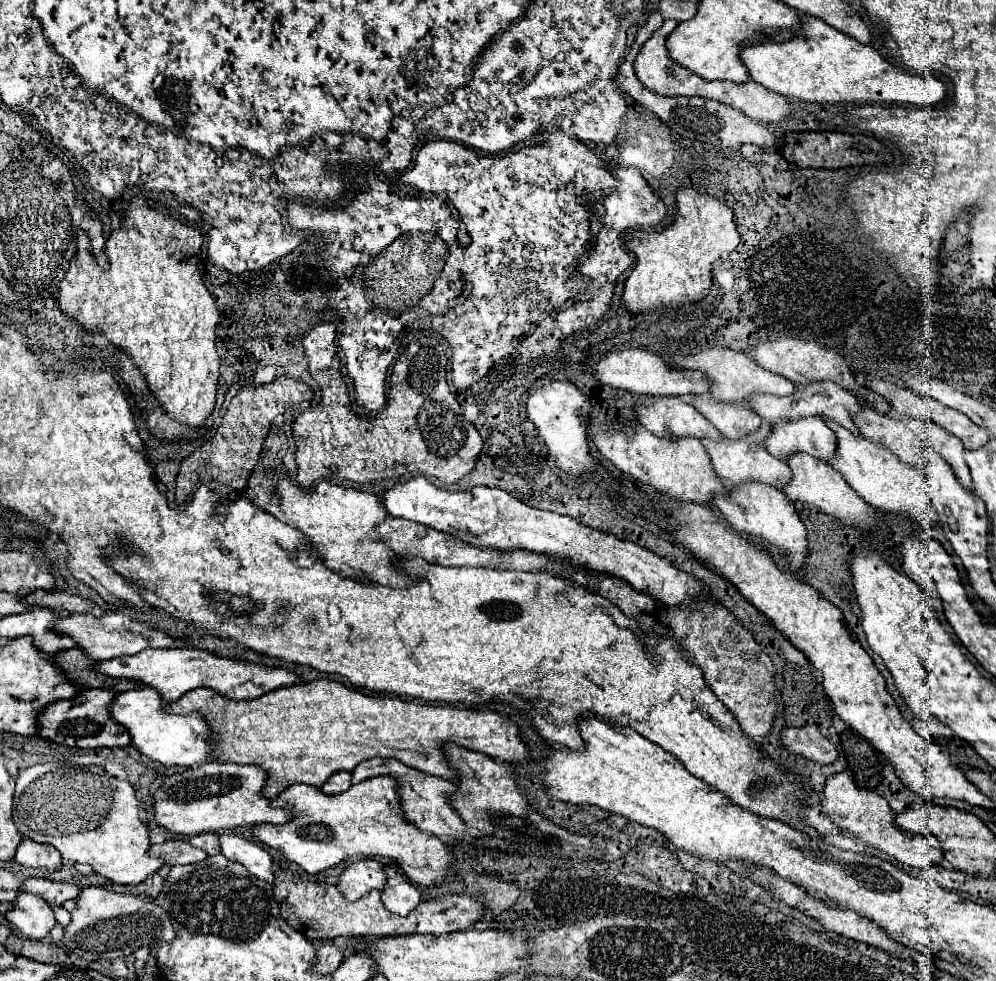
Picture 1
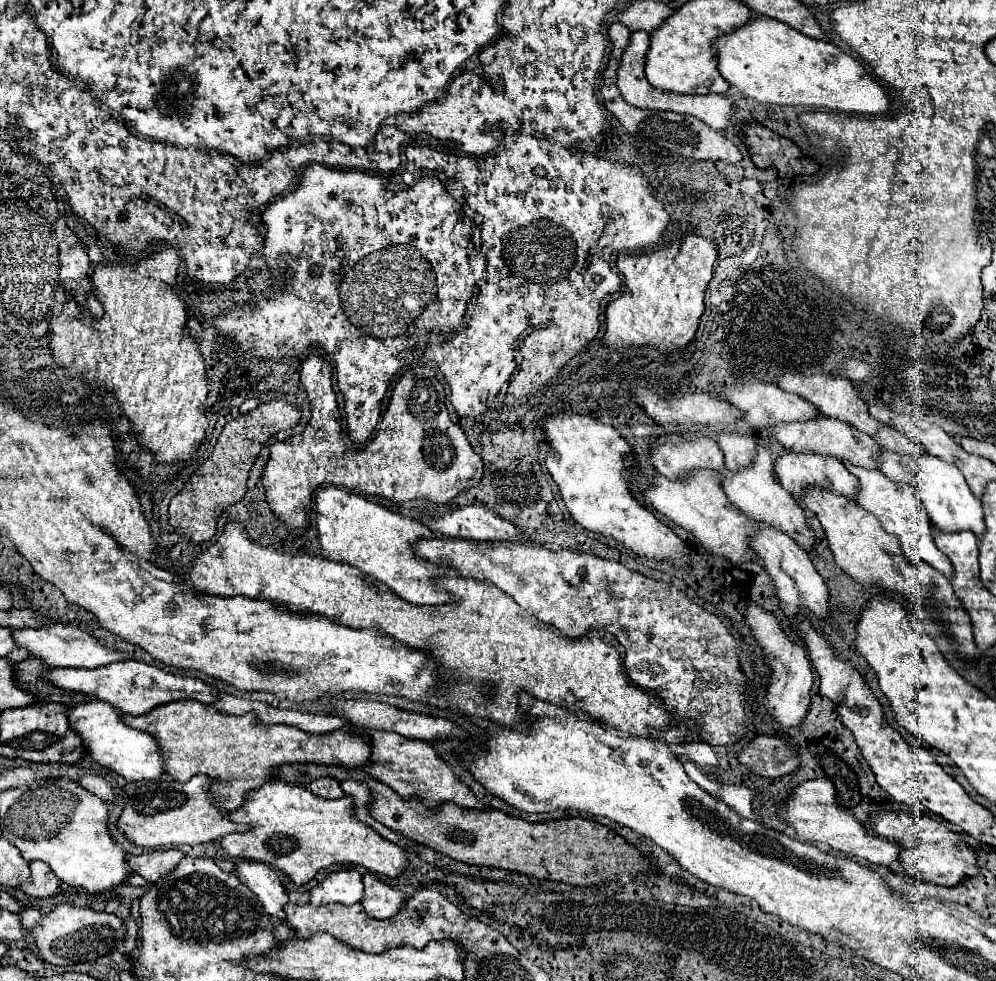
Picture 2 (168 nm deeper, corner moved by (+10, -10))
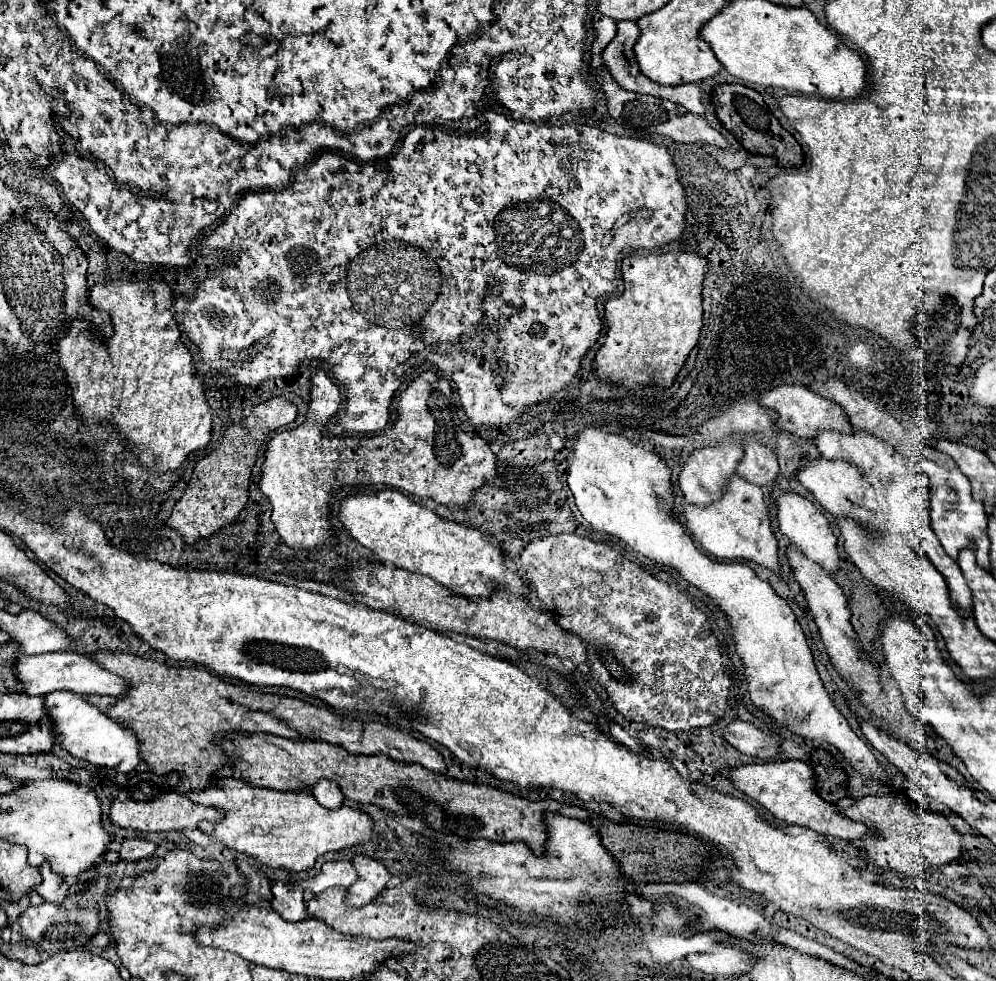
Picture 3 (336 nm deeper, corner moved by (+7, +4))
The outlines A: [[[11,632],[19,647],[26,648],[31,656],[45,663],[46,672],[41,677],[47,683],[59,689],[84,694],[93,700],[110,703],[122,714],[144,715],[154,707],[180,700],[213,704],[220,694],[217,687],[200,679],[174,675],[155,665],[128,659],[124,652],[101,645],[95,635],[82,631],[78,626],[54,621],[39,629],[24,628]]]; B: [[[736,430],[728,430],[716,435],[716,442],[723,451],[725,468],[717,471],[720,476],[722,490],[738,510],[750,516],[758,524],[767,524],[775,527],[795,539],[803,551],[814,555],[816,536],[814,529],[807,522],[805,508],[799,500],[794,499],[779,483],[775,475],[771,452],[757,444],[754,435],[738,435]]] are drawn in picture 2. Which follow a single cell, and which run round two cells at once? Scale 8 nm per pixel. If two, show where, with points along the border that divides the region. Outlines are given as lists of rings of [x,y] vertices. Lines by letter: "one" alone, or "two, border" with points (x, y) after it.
A: two, border (126, 659), (93, 668), (46, 668)
B: two, border (758, 445), (754, 459), (749, 466), (734, 471), (725, 468)

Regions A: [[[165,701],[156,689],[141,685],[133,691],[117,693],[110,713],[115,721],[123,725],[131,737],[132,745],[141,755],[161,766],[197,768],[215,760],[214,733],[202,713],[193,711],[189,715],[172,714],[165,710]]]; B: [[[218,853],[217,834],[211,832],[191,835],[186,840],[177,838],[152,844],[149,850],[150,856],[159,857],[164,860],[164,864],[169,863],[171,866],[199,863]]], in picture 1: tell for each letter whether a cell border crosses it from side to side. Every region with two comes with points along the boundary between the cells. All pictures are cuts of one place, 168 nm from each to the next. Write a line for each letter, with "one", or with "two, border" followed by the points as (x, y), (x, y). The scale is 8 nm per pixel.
A: one
B: two, border (186, 840), (198, 847), (209, 855)

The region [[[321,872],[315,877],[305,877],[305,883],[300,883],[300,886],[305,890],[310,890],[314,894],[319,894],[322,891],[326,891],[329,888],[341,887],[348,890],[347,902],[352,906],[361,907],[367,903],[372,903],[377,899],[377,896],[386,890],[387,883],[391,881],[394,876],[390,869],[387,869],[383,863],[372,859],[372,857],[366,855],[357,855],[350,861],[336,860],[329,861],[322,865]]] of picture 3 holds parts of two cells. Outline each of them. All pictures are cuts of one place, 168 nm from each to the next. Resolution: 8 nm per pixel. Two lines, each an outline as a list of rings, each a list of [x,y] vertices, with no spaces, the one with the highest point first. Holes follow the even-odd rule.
[[[357,855],[350,861],[357,871],[358,881],[348,889],[348,904],[361,907],[372,903],[382,891],[386,890],[387,883],[394,875],[383,863],[366,855]]]
[[[336,860],[329,861],[322,865],[321,872],[315,877],[305,877],[305,883],[300,886],[305,890],[310,890],[314,894],[319,894],[329,888],[341,887],[346,890],[358,881],[358,874],[352,861]]]

